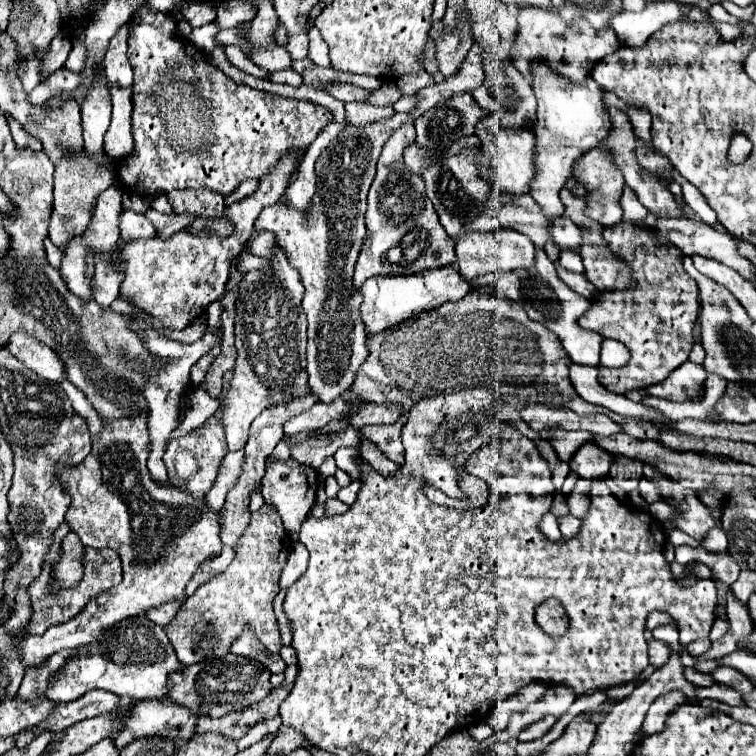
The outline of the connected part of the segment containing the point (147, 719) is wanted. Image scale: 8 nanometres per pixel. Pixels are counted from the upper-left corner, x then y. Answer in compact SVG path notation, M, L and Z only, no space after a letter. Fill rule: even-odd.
M142 700L134 706L134 710L128 714L124 728L118 736L114 736L114 744L118 750L122 750L124 746L132 744L138 738L148 738L148 736L164 736L168 740L172 740L176 744L176 748L182 748L184 744L188 744L188 740L194 736L194 728L196 728L198 716L190 714L190 710L186 710L184 706L178 706L176 702L170 700Z

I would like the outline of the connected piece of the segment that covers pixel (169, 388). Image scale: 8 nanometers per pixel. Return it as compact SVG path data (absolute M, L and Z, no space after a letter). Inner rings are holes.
M132 320L132 330L142 330L142 344L156 354L158 358L168 358L170 364L166 364L166 370L160 370L160 374L146 386L146 400L148 400L148 410L150 410L150 418L148 418L148 434L149 446L151 449L150 456L147 460L148 470L158 483L167 486L169 479L167 469L163 462L163 456L167 447L167 441L170 437L170 432L174 428L180 426L182 422L182 414L184 414L184 404L186 404L186 392L190 386L190 368L204 356L210 352L210 348L216 348L218 342L222 340L222 336L214 330L208 328L208 332L204 334L202 340L192 342L192 344L180 344L180 342L170 342L168 338L162 338L152 326L144 324L142 320Z

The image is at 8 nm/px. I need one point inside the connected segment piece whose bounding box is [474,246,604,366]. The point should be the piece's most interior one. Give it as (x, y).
(546, 299)

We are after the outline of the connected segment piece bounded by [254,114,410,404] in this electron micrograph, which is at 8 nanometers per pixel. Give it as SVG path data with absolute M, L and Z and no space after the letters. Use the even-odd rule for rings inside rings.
M394 114L394 118L388 118L386 122L376 122L370 126L346 126L334 142L322 152L322 156L316 162L316 194L312 198L312 204L304 214L290 210L284 204L274 204L270 208L264 208L260 216L254 222L254 232L270 230L276 234L278 244L286 252L290 266L294 266L300 274L300 280L306 288L302 308L308 316L308 382L318 402L330 404L338 396L342 396L346 390L352 388L356 372L360 364L368 356L366 346L366 332L364 324L360 320L360 298L352 294L352 272L360 254L360 248L364 244L366 236L366 224L364 224L364 212L366 212L366 192L374 180L376 174L376 160L382 152L382 146L392 136L394 130L398 130L410 114Z

